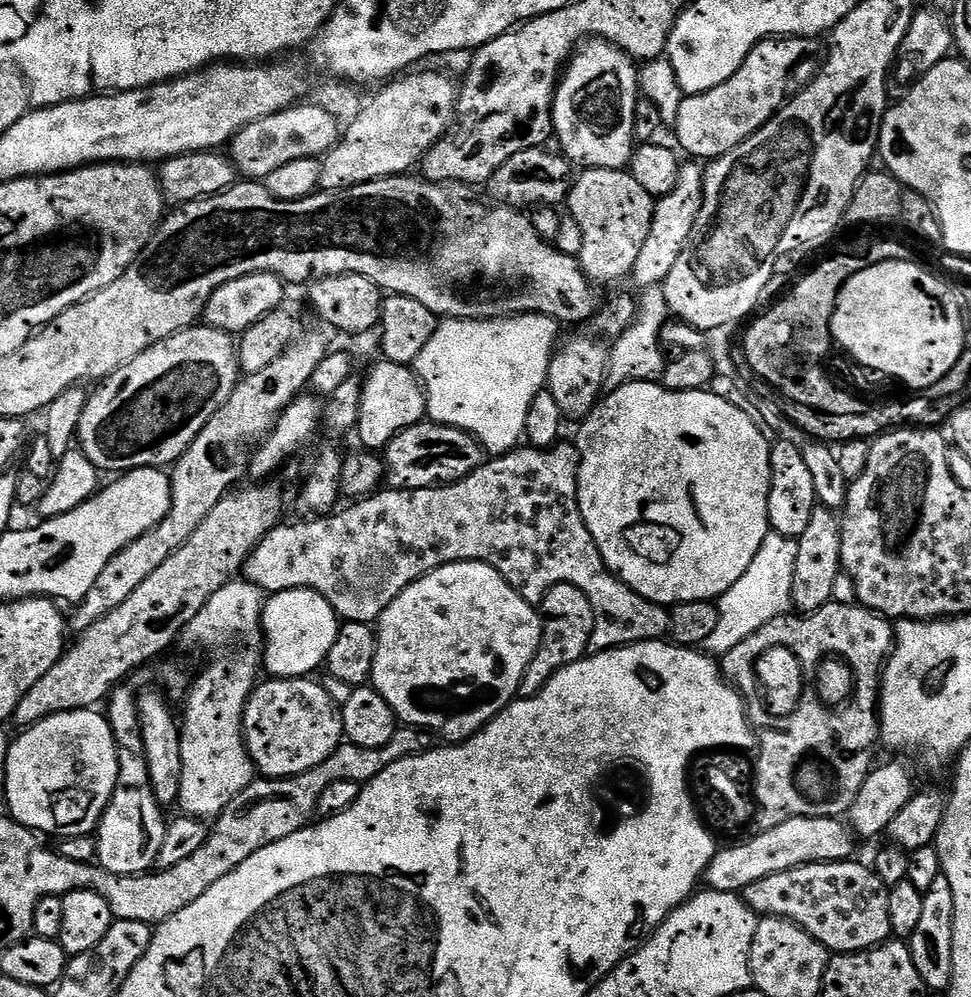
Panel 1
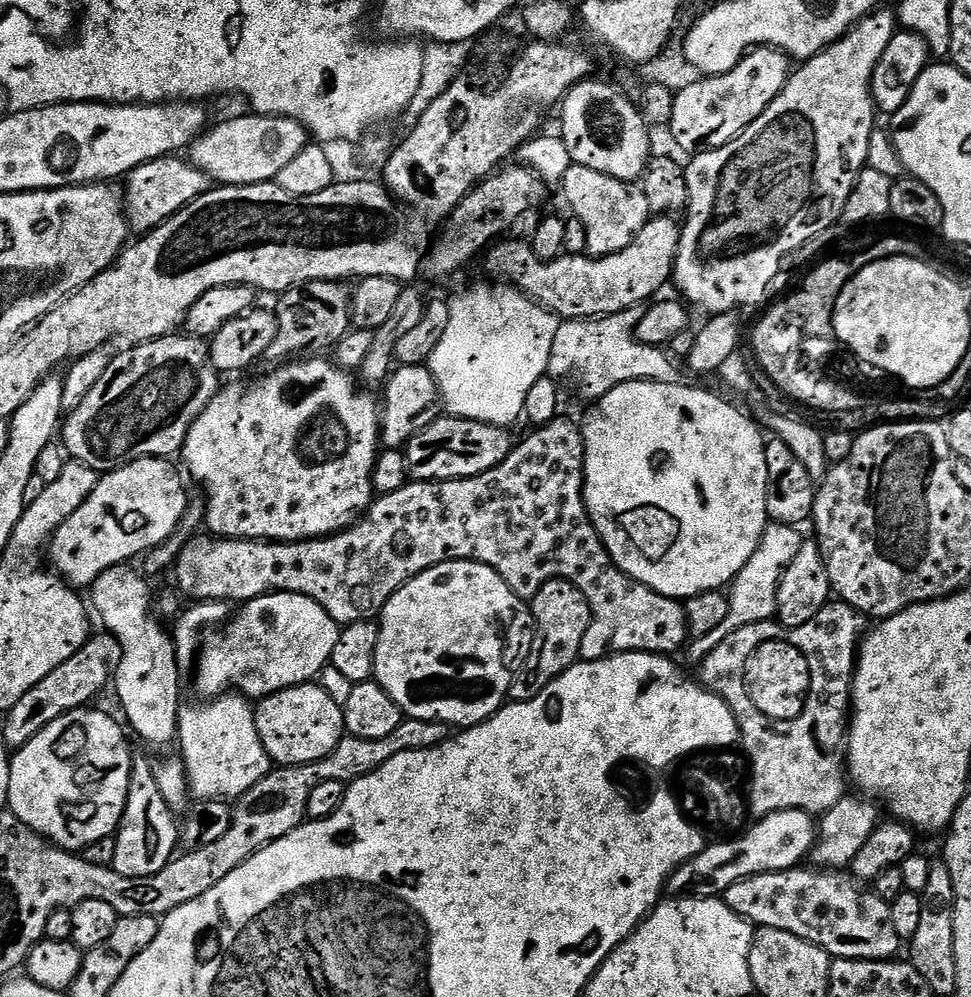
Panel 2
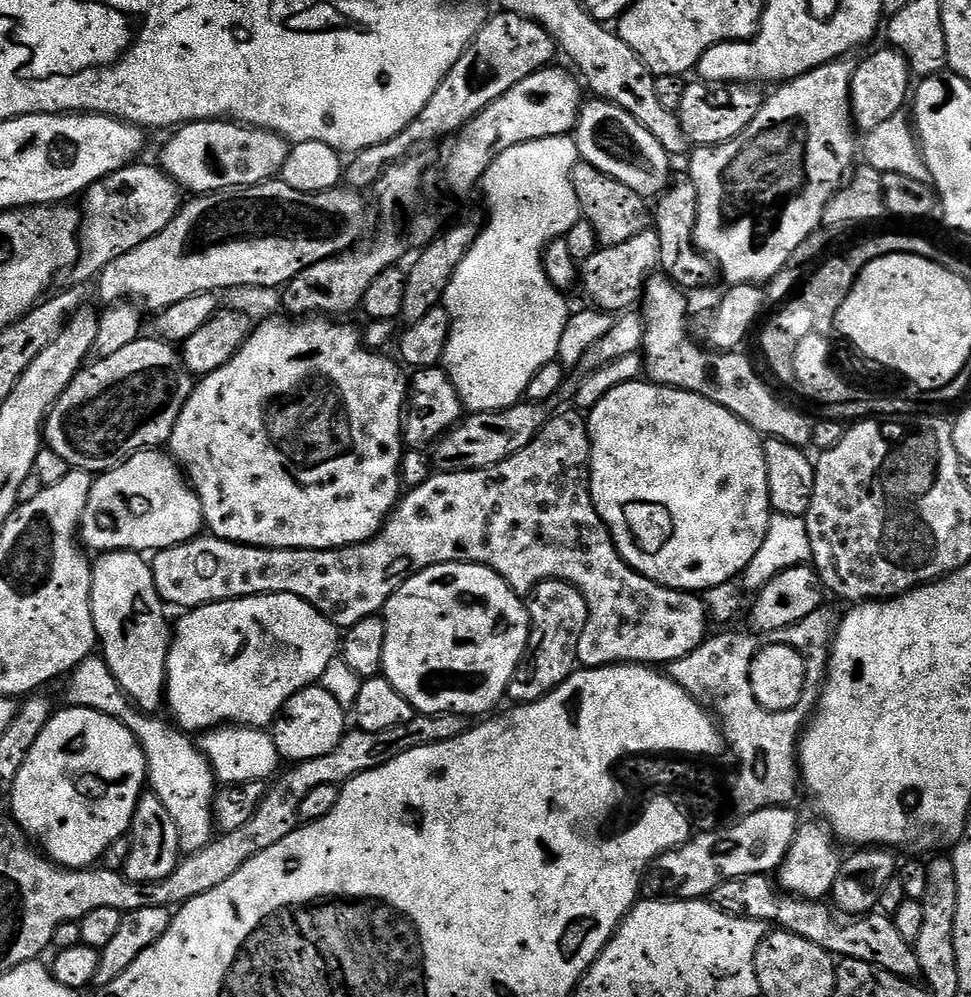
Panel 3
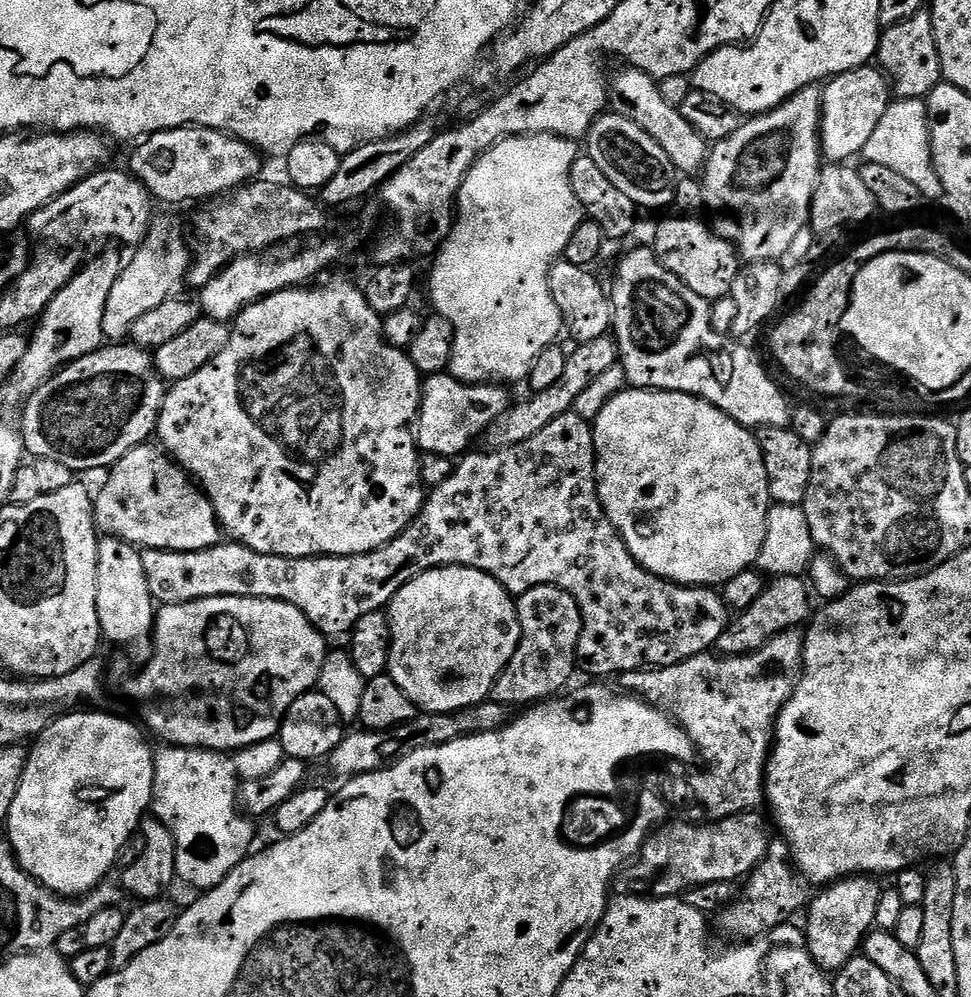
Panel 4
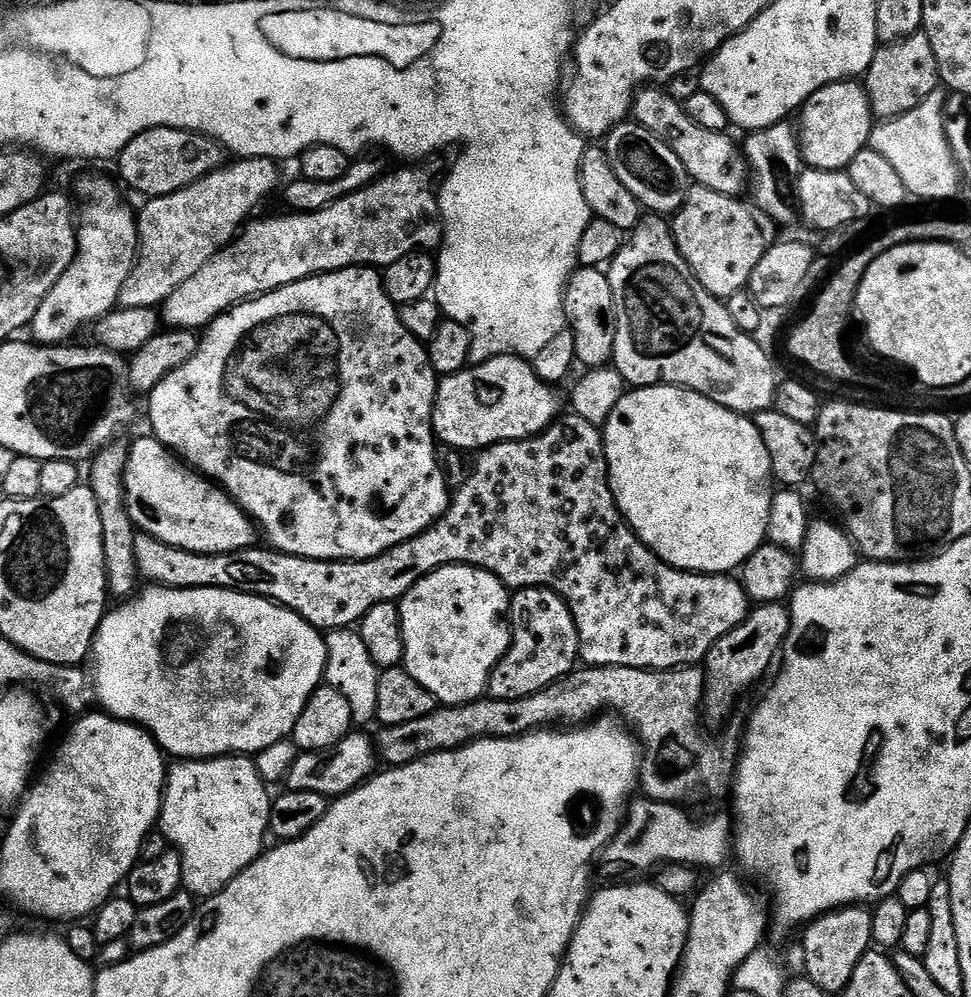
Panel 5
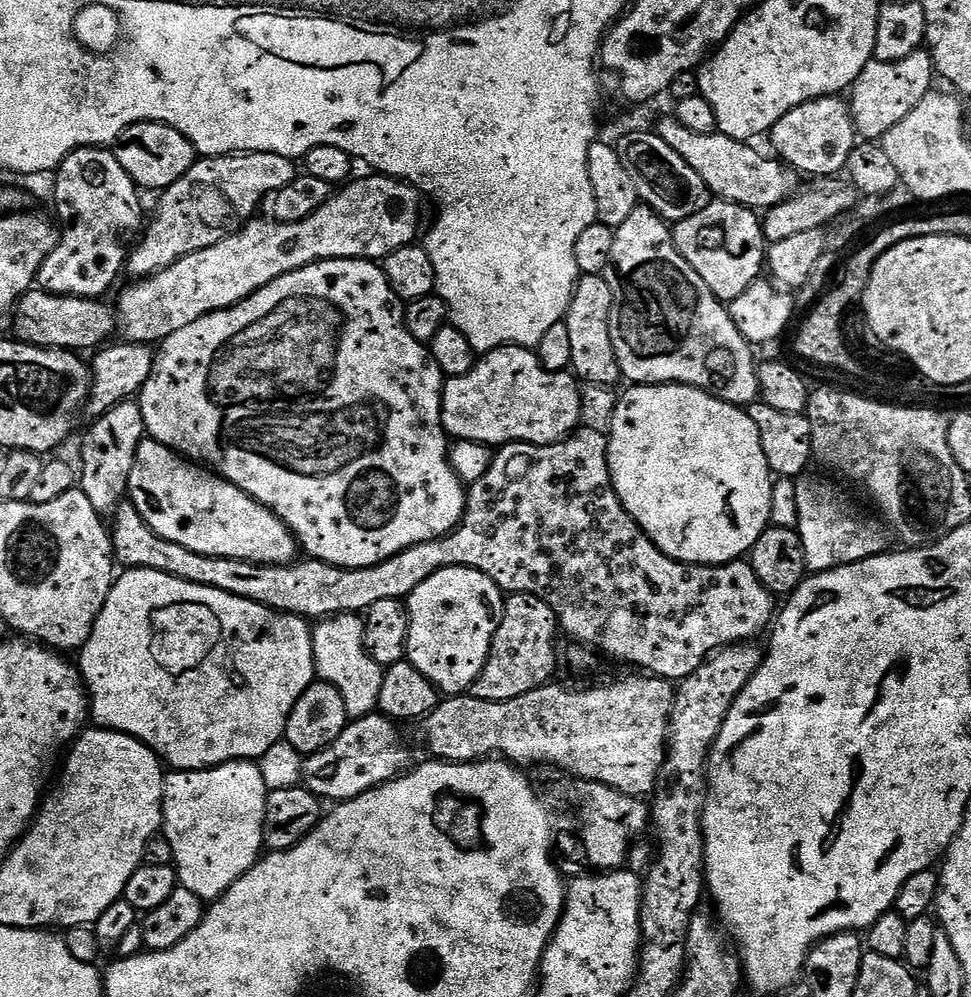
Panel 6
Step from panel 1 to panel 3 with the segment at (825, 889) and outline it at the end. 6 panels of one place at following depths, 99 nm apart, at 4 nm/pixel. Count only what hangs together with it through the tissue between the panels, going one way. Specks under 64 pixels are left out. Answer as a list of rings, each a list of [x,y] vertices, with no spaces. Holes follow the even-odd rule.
[[[767,875],[744,876],[722,882],[710,893],[710,903],[731,916],[763,920],[777,929],[798,934],[810,942],[821,944],[837,957],[870,962],[874,966],[890,970],[890,974],[904,977],[905,980],[915,981],[920,976],[915,947],[908,944],[902,934],[898,934],[895,919],[879,911],[870,912],[867,916],[853,916],[845,919],[845,924],[839,924],[835,920],[837,917],[833,909],[827,903],[789,895]]]

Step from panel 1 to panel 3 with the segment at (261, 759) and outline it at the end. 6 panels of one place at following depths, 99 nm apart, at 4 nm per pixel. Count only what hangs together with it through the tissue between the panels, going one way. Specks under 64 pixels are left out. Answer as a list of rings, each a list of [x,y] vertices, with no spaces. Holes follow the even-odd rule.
[[[323,686],[303,688],[298,694],[291,696],[270,728],[280,751],[281,761],[299,762],[310,758],[322,758],[322,754],[333,752],[346,731],[344,716],[345,708]]]

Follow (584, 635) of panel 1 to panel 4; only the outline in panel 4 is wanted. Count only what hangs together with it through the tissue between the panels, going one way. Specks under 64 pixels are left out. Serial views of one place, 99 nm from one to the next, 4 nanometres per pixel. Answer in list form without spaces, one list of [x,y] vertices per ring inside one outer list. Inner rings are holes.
[[[539,584],[526,590],[516,600],[516,613],[520,619],[520,641],[510,662],[494,682],[490,697],[491,703],[503,704],[509,710],[559,697],[573,683],[572,671],[575,673],[578,668],[576,653],[580,650],[584,625],[576,599],[553,584]]]

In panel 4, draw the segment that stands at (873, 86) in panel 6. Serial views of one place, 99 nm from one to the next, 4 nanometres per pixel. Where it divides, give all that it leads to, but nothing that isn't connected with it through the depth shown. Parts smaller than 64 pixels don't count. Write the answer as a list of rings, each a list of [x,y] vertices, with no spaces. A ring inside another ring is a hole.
[[[922,10],[914,14],[914,18],[906,18],[906,22],[898,22],[894,26],[884,28],[880,33],[875,59],[899,99],[924,100],[929,96],[944,80],[938,46],[934,42],[931,11]]]

